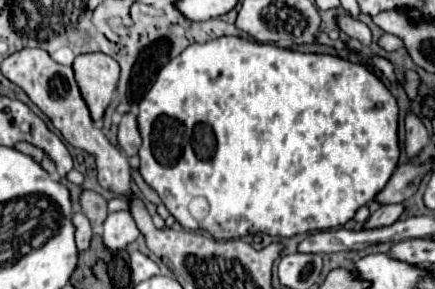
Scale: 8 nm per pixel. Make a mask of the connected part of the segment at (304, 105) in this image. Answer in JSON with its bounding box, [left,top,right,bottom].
[139,36,399,240]

